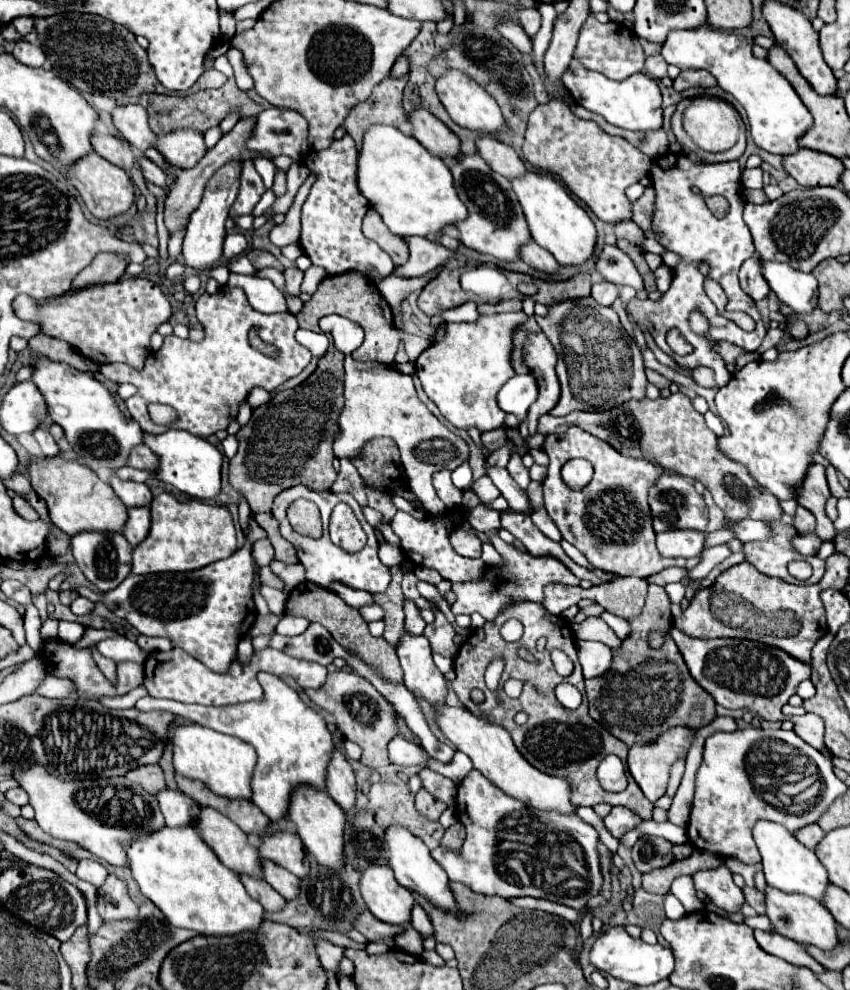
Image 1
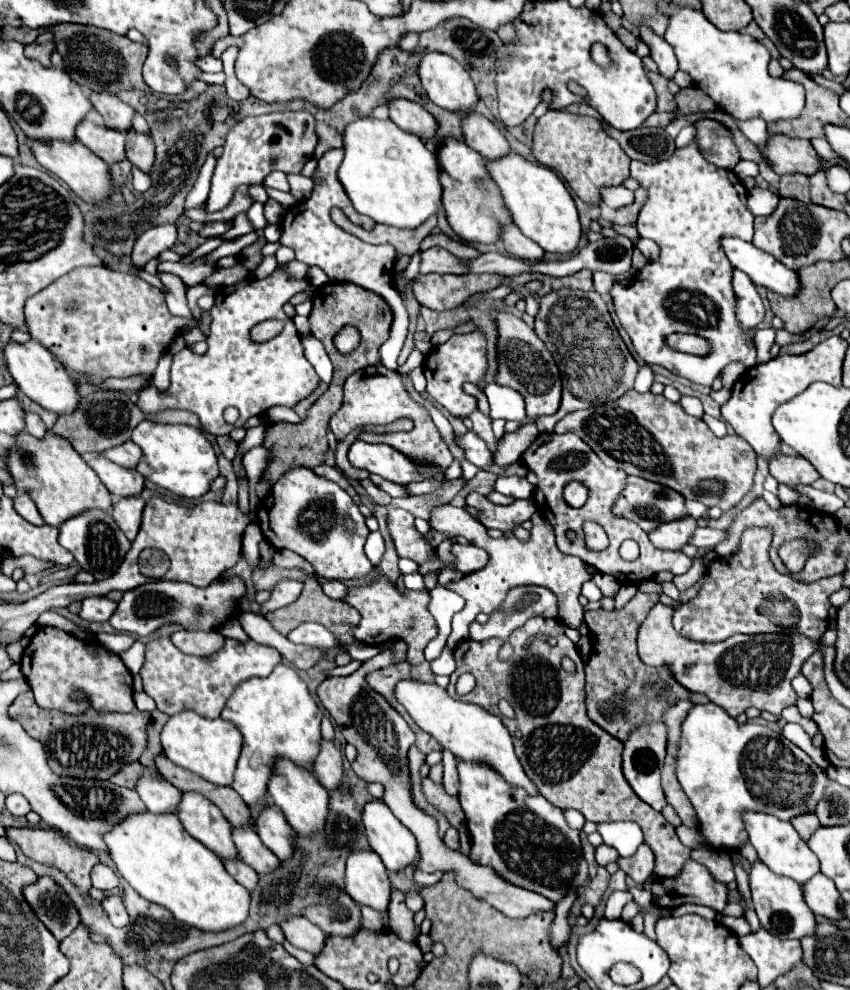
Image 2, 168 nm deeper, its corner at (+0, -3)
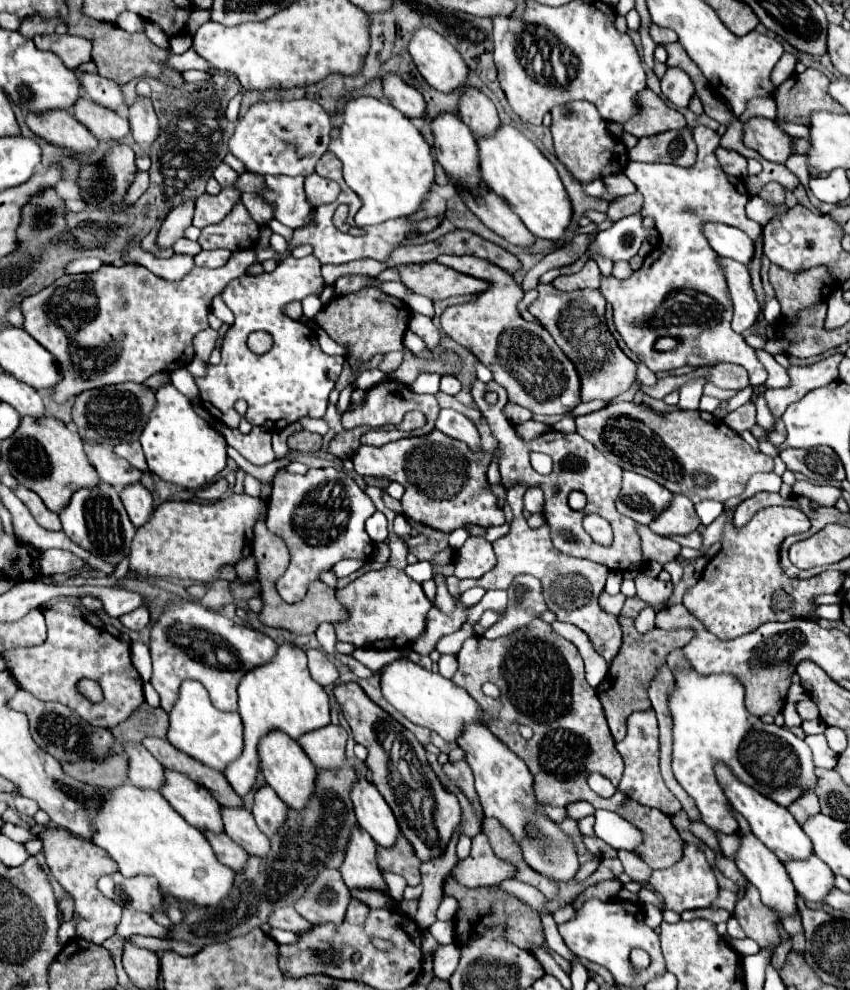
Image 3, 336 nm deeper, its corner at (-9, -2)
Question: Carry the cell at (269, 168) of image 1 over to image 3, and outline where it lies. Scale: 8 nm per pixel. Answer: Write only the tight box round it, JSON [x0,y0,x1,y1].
[265,175,313,229]

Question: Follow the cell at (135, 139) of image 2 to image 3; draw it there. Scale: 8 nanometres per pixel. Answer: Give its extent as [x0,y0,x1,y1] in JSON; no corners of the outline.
[129,99,159,147]

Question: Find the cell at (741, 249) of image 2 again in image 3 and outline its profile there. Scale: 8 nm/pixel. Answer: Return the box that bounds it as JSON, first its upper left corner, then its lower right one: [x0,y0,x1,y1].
[705,223,755,265]

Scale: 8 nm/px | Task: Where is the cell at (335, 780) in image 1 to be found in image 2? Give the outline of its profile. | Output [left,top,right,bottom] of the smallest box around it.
[312,740,342,790]

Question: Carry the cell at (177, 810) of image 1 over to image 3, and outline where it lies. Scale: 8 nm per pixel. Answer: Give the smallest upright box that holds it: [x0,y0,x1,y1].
[125,743,165,791]

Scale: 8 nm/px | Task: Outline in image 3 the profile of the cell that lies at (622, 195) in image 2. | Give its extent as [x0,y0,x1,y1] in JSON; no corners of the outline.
[583,181,607,197]

